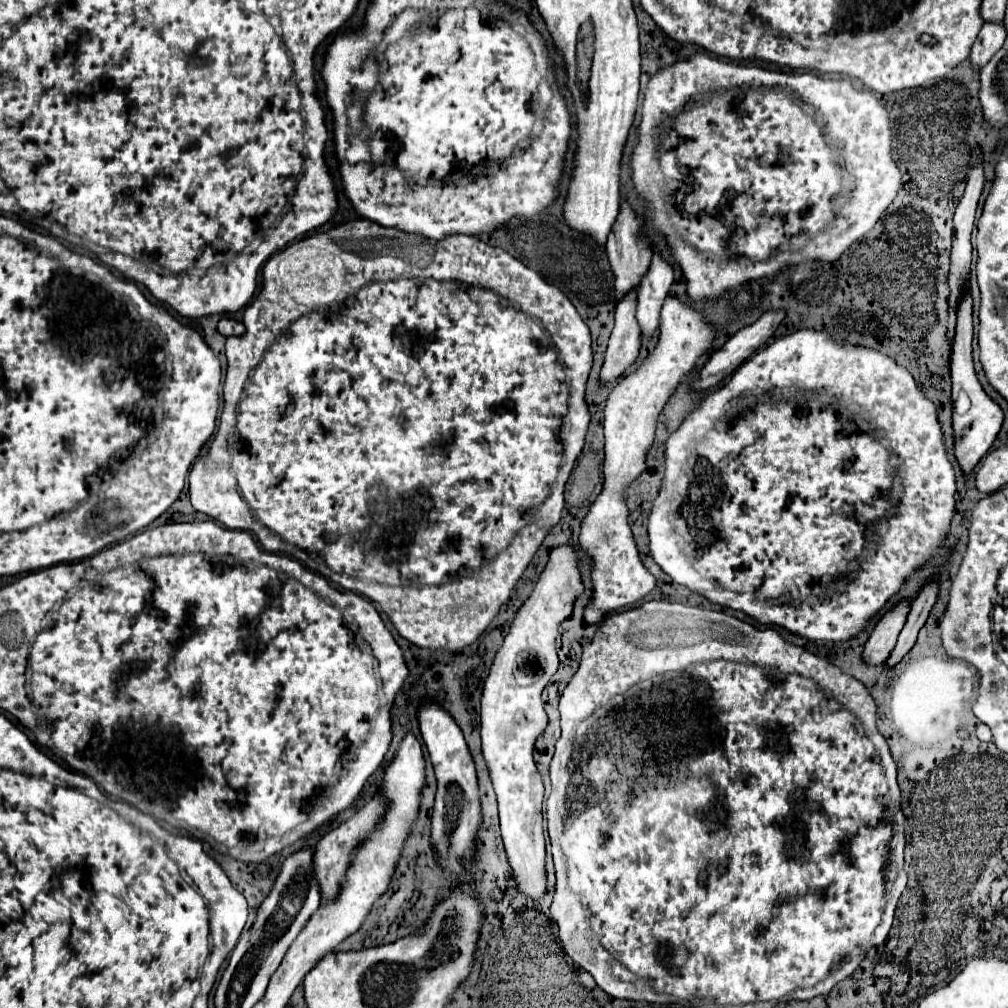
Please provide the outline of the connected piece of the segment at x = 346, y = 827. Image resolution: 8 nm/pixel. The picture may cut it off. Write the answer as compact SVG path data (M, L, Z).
M373 797L363 809L359 809L349 821L341 823L339 827L331 829L319 843L317 843L317 849L315 849L315 875L321 883L321 897L325 899L335 899L337 895L337 887L345 875L345 869L349 867L351 859L353 859L353 851L355 847L367 837L367 833L375 827L377 823L377 817L385 813L385 801L379 797Z

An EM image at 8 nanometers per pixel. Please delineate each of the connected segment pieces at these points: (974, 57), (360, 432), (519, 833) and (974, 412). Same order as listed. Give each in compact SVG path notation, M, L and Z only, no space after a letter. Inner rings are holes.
M985 23L971 47L971 55L969 55L971 67L977 71L983 69L985 63L989 63L989 59L1001 49L1005 37L1007 35L1003 23Z
M355 219L355 221L337 225L329 231L311 235L309 239L291 243L283 251L275 253L263 267L263 289L255 297L255 301L249 307L245 307L243 323L247 327L247 333L243 337L229 337L225 345L227 373L225 373L225 383L222 389L224 407L219 429L207 455L199 455L189 473L189 499L195 511L209 515L211 519L223 523L229 529L251 531L266 551L287 552L286 555L292 554L301 565L305 565L305 561L313 561L315 573L317 571L345 573L345 579L343 579L345 587L359 587L359 595L365 595L367 599L375 601L383 609L383 613L389 617L389 621L395 625L399 635L405 637L413 645L427 647L427 649L443 647L453 653L471 645L487 629L491 619L499 613L499 607L509 599L515 583L521 579L523 571L531 563L535 551L543 543L549 529L559 523L561 511L563 511L565 481L585 445L585 433L587 433L587 425L591 419L587 411L587 403L585 403L585 383L591 371L593 355L591 355L589 327L583 323L573 303L555 285L547 283L539 273L525 267L507 251L499 247L491 247L483 241L477 241L475 237L449 235L441 241L435 241L435 239L425 239L423 235L409 235L405 231L381 227L367 219ZM310 271L321 271L323 275L321 279L325 279L327 275L329 283L320 283L317 277L311 279ZM261 343L273 343L273 347L269 347L269 351L265 351L263 357L261 357ZM479 567L481 571L477 571L477 575L469 575L469 579L457 579L461 571L473 571Z
M571 543L557 545L549 551L549 563L539 575L529 599L515 613L511 629L505 635L503 645L493 659L489 677L485 679L485 685L483 685L483 697L481 697L483 755L489 765L493 787L495 787L497 801L499 801L501 837L503 837L507 861L509 861L513 879L517 881L517 891L527 895L535 903L539 903L547 891L547 877L545 877L545 839L543 839L543 829L541 829L543 781L533 761L533 747L535 747L535 739L545 731L545 725L547 725L547 713L541 703L541 691L559 667L557 649L555 649L557 629L573 613L573 603L585 591L583 581L581 581L581 569L579 569L579 553L585 553L579 543L577 545L571 545Z
M965 295L959 303L959 319L957 319L957 333L953 343L953 357L951 357L951 383L953 383L953 435L955 435L955 457L965 477L969 477L975 469L975 465L987 455L991 449L1001 423L1003 423L1003 411L1001 407L983 391L983 387L977 381L977 375L973 371L971 361L971 337L973 337L973 303L971 295Z

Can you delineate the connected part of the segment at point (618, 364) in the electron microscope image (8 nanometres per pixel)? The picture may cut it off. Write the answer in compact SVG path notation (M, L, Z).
M637 291L627 293L615 311L615 327L609 337L609 345L605 351L605 361L599 373L599 383L615 383L625 375L625 371L637 361L641 343L639 341L639 327L635 319L637 309Z

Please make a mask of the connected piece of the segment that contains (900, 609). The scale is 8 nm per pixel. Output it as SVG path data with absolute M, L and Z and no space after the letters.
M901 601L897 605L893 605L893 609L889 609L879 623L875 625L875 629L871 631L867 643L865 643L865 651L863 651L863 659L871 665L879 665L883 661L887 661L887 657L891 655L899 631L905 625L907 613L909 613L911 603L909 601Z

